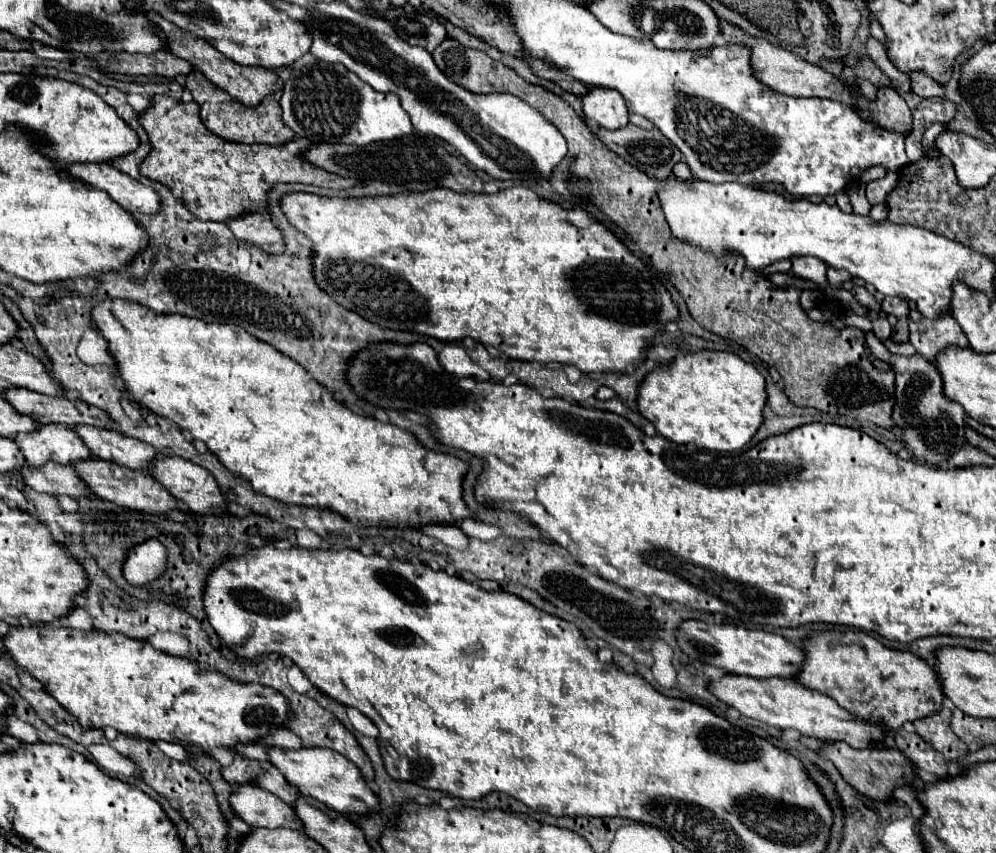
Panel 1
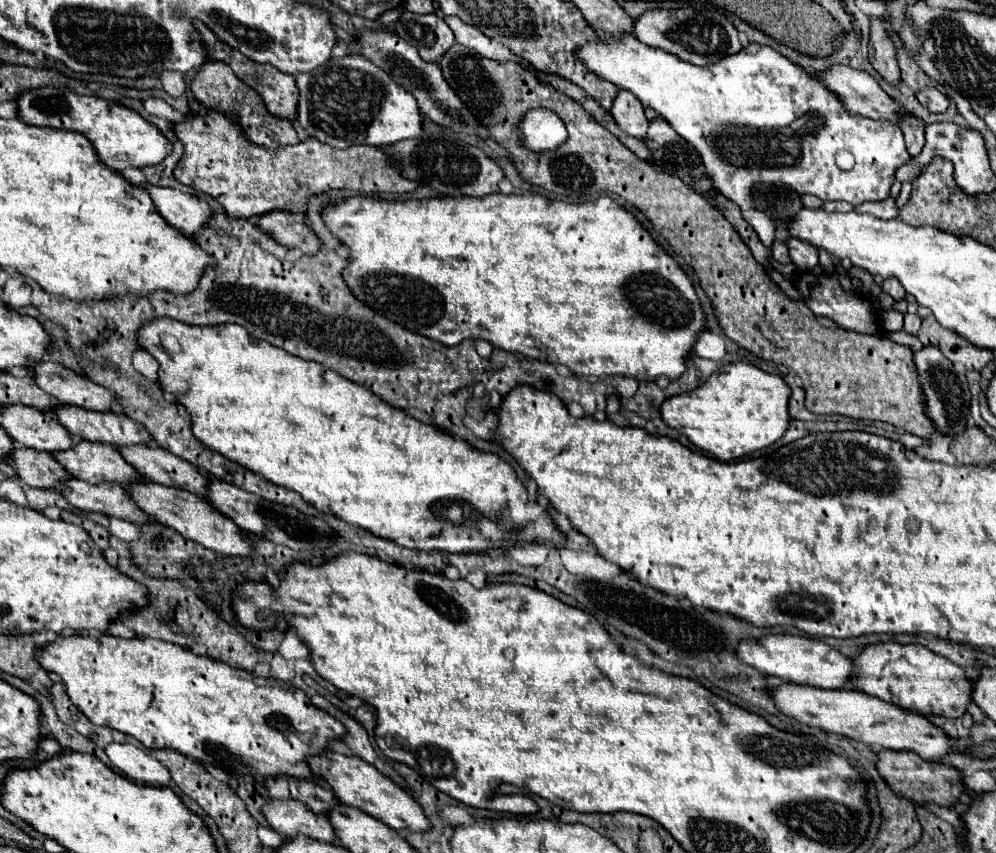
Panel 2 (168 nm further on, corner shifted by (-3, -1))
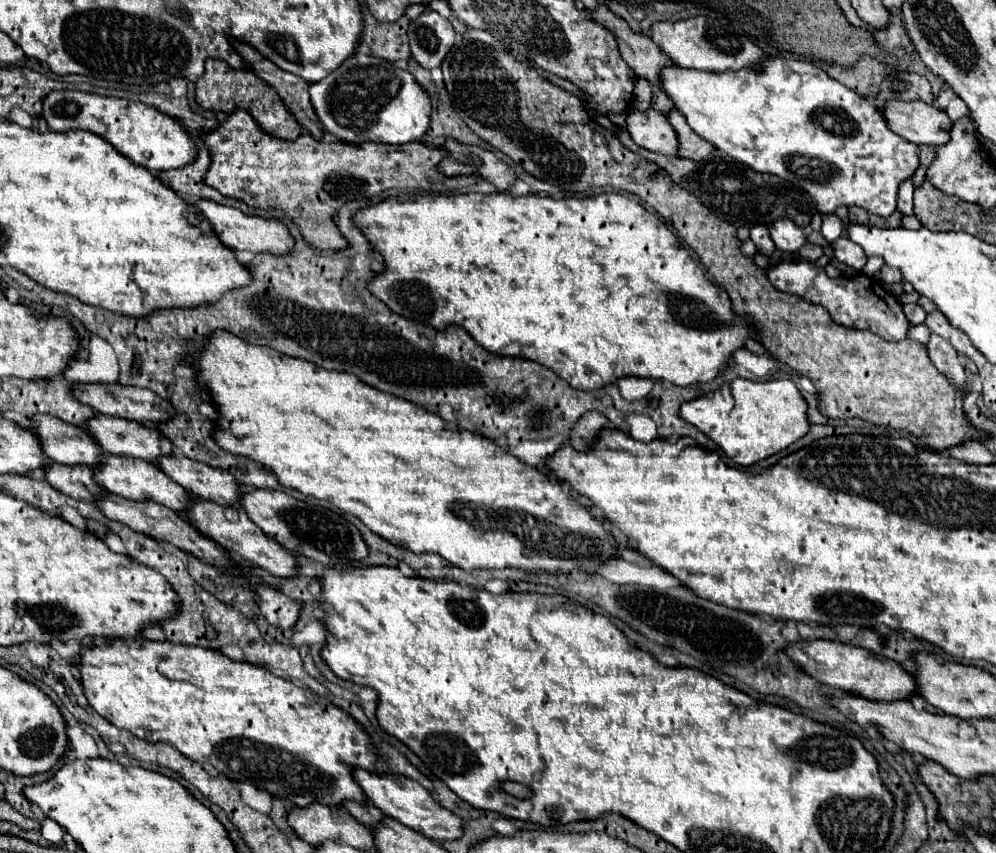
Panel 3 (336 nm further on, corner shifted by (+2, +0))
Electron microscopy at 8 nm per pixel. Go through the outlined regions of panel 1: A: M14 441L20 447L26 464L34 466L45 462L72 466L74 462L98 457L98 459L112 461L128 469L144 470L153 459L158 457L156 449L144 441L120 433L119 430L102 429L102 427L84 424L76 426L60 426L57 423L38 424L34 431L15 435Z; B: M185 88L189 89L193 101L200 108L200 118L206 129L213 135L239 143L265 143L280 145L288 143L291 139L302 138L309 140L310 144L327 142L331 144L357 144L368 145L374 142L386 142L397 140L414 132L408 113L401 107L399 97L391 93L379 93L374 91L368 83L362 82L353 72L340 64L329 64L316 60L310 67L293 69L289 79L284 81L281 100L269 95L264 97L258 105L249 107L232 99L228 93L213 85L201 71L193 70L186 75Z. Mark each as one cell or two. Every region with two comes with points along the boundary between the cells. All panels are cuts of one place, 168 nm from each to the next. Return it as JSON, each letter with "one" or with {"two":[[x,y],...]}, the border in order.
{"A":{"two":[[71,426],[72,431],[92,456]]},"B":{"two":[[278,101],[281,109],[281,118],[296,137]]}}

